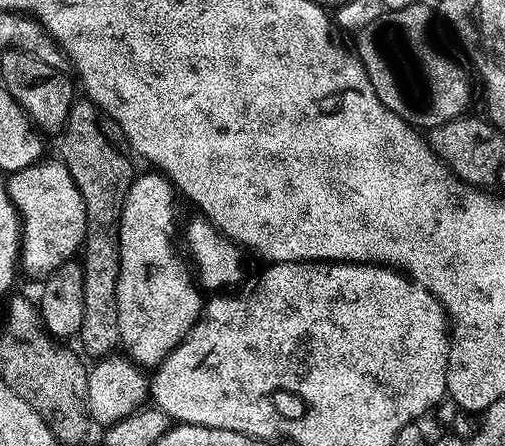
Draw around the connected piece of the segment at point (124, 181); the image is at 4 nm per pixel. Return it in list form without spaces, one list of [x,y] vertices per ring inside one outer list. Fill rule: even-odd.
[[[88,98],[74,99],[65,127],[60,129],[60,136],[60,163],[65,164],[71,178],[75,178],[75,186],[79,186],[79,194],[83,194],[87,210],[85,242],[79,253],[83,270],[83,326],[79,341],[93,358],[100,358],[116,353],[121,343],[117,305],[119,226],[123,202],[135,175],[134,157],[125,143],[120,126]]]

